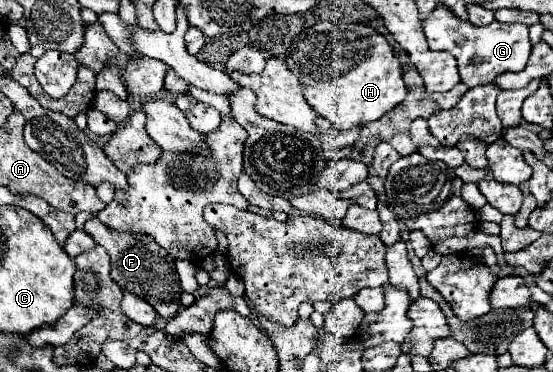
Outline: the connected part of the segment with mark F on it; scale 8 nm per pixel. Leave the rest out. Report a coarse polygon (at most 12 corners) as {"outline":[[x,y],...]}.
{"outline":[[85,224],[111,278],[159,316],[179,310],[175,260],[151,236]]}

